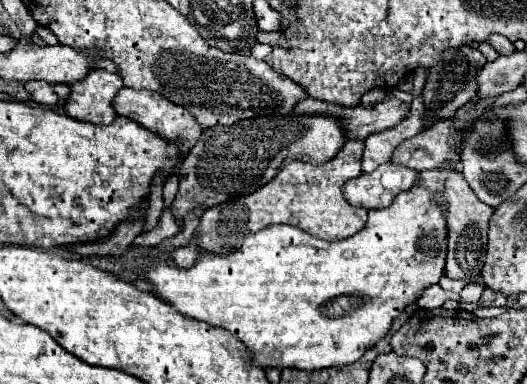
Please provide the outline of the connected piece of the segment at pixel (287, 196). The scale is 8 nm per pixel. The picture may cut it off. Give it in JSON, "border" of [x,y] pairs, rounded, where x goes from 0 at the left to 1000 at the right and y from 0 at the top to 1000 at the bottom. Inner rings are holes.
{"border":[[[666,359],[647,385],[647,396],[624,422],[598,432],[575,417],[560,417],[537,432],[514,474],[484,495],[480,505],[393,542],[374,594],[381,620],[381,651],[435,661],[457,641],[461,604],[480,609],[510,583],[552,583],[613,625],[643,625],[666,615],[670,604],[689,594],[696,547],[666,536],[651,510],[651,484],[658,469],[677,464],[685,453],[689,385],[693,365]]]}

